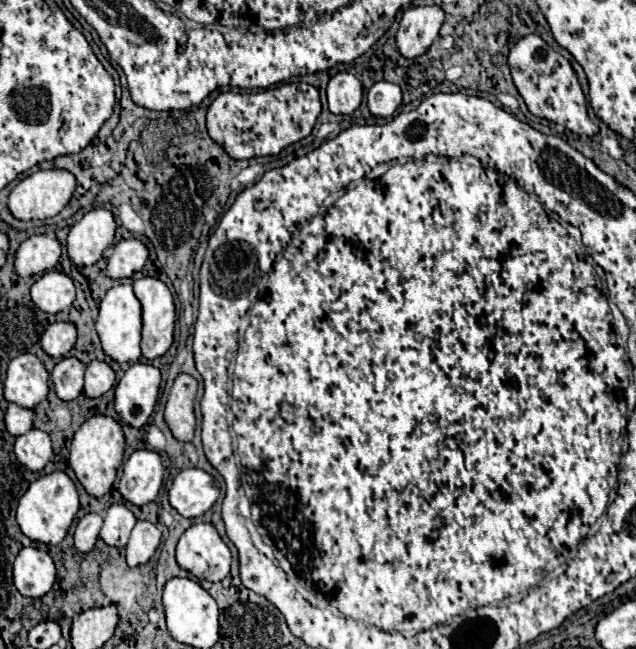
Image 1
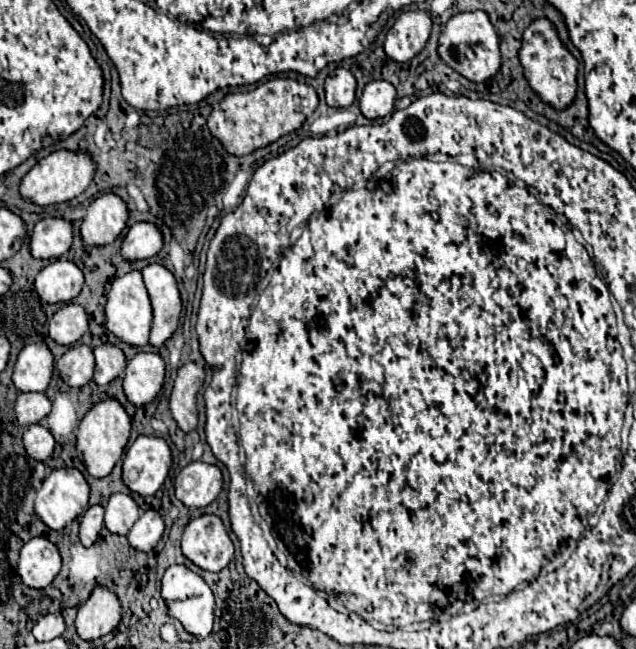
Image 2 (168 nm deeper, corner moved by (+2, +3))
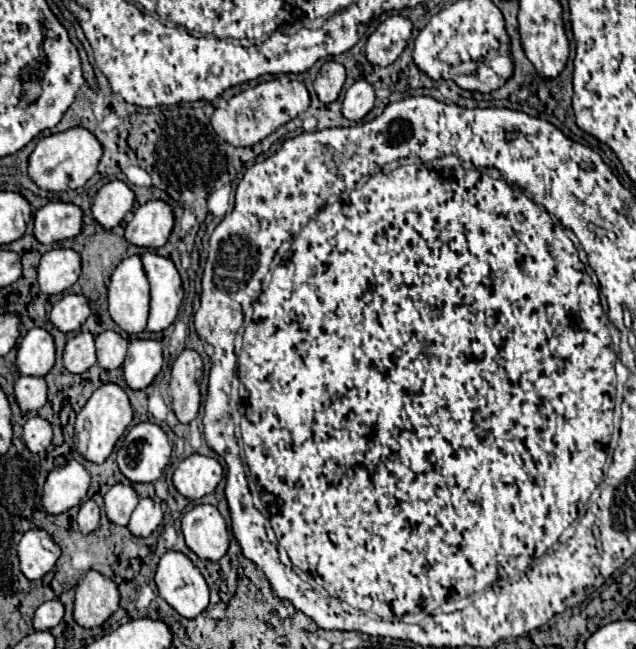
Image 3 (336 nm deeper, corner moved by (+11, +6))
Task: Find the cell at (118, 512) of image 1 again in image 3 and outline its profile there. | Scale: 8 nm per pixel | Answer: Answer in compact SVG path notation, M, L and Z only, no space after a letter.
M117 483L107 491L103 501L105 501L105 511L109 521L117 525L127 525L133 509L139 503L139 497L129 483Z

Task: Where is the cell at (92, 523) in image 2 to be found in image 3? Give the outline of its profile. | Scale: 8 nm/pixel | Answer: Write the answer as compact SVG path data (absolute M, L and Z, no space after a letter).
M89 499L89 501L83 501L81 503L81 509L79 509L79 515L77 515L77 523L81 527L83 533L91 533L99 527L99 519L101 519L101 509L99 505Z

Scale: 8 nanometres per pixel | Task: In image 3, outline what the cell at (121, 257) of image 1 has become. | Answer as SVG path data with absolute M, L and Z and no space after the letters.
M155 199L147 201L133 213L133 219L125 227L125 237L137 247L157 249L167 243L173 225L173 207L165 201Z

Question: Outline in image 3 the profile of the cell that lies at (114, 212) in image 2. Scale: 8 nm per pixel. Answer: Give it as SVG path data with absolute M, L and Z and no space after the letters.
M109 181L97 191L91 211L93 217L105 229L113 229L123 221L125 213L133 209L133 203L135 203L135 193L127 183Z

